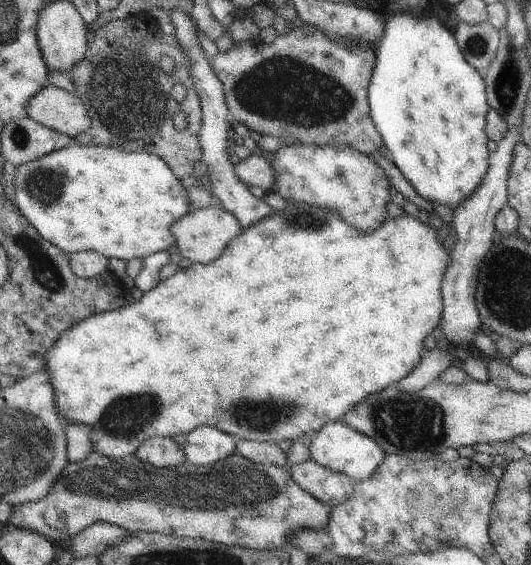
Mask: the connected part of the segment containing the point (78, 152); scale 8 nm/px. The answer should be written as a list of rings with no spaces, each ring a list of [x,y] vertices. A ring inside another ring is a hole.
[[[75,139],[64,148],[52,151],[39,159],[16,168],[16,206],[39,235],[62,249],[77,253],[95,250],[111,259],[145,259],[157,252],[167,250],[175,243],[170,227],[188,211],[187,190],[171,168],[156,155],[138,151],[124,152],[107,146],[80,146]]]

